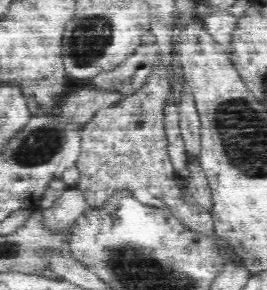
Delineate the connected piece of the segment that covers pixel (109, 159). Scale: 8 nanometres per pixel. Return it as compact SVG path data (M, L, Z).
M159 59L157 63L152 64L153 69L151 69L149 75L145 77L145 81L141 83L141 87L137 87L135 91L130 92L129 95L123 95L121 98L121 101L117 101L117 103L110 104L109 107L101 107L101 109L98 109L97 112L94 113L93 118L82 127L82 134L83 134L83 141L81 142L82 150L79 156L79 159L76 161L75 165L79 168L80 171L80 178L79 181L76 183L76 187L79 188L85 196L87 205L90 207L98 207L99 204L103 203L107 197L109 197L109 193L111 191L117 191L117 189L128 187L133 191L133 197L135 197L139 202L143 203L144 205L149 205L149 203L145 203L145 199L147 199L147 195L149 197L159 197L159 199L163 199L166 203L166 207L169 207L171 211L175 211L177 207L181 209L181 211L185 211L185 213L175 213L177 215L177 219L181 219L183 223L191 230L196 231L198 234L203 234L206 236L213 236L213 233L215 231L214 228L214 219L212 218L212 215L207 213L202 213L199 215L199 213L189 213L189 203L188 205L185 205L183 203L183 200L181 200L181 188L177 184L177 172L175 171L175 168L172 166L169 154L168 154L168 132L167 132L167 125L169 123L168 119L168 105L171 103L171 97L173 97L173 70L169 69L171 65L165 65L165 61L163 59Z

